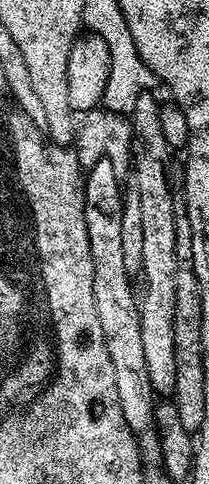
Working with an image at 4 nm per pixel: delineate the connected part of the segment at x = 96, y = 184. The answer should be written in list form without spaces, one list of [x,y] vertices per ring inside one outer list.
[[[110,160],[88,165],[85,177],[85,221],[87,242],[91,246],[93,297],[95,314],[101,327],[101,339],[115,370],[115,390],[123,418],[133,435],[139,438],[142,461],[146,465],[162,463],[159,432],[155,427],[155,393],[147,378],[147,361],[143,358],[139,330],[139,300],[129,286],[130,272],[123,266],[121,223],[123,222],[123,183]]]

